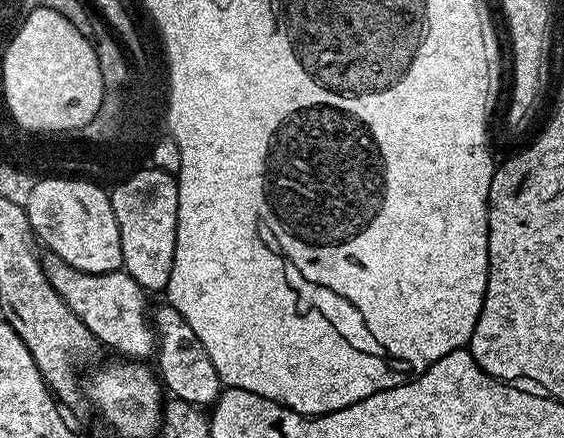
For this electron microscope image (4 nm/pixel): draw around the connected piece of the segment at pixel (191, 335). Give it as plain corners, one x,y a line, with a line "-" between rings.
170,304
163,305
157,310
155,307
150,314
152,329
156,331
154,362
163,389
171,397
186,400
192,406
211,407
222,393
222,383
214,368
214,360
210,360
202,340
198,340
198,332
190,328
186,316
182,316
182,312

